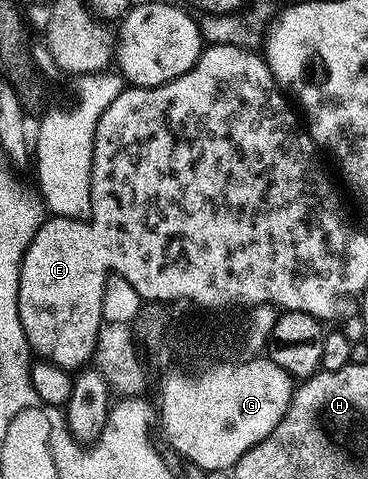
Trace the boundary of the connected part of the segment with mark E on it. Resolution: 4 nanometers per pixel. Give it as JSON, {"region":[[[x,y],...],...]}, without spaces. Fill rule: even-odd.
{"region":[[[54,215],[42,220],[35,239],[29,244],[21,260],[18,299],[20,332],[25,332],[25,337],[29,340],[28,348],[38,358],[70,371],[80,370],[94,360],[96,336],[103,324],[101,312],[105,279],[110,273],[103,243],[95,239],[88,220]]]}

